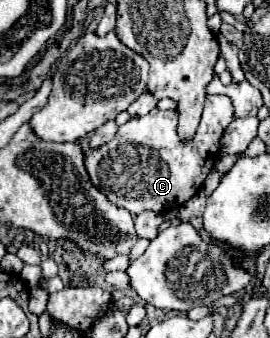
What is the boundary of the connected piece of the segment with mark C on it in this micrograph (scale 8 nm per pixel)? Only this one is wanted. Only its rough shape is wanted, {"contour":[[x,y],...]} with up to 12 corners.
{"contour":[[207,95],[195,137],[153,109],[85,151],[85,169],[131,215],[181,207],[203,187],[229,97]]}

